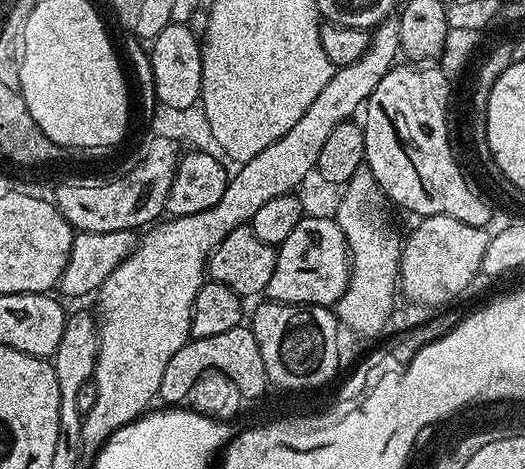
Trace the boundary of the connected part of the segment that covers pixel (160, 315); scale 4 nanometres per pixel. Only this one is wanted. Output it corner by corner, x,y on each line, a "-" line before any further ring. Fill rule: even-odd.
385,19
371,32
367,52
361,54
357,62
349,62
332,71
329,82
325,82
325,90
313,98
309,110
297,118
293,130
277,138
273,146
265,146
257,158
242,161
236,172
234,169
217,206
201,214
167,218
148,227
125,262
105,278
97,293
99,353
93,377
97,402
82,413
83,425
79,435
84,453
97,453
113,433
138,420
148,411
147,403
158,397
169,358
173,358
191,336
193,302
205,283
207,260
212,250
234,228
250,225
253,214
257,214
265,202
292,195
295,187
310,172
312,175
316,171
315,163
329,134
333,134
337,126
348,123
354,117
351,115
366,105
373,90
377,90
377,82
385,78
390,68
396,67
400,56
398,19

